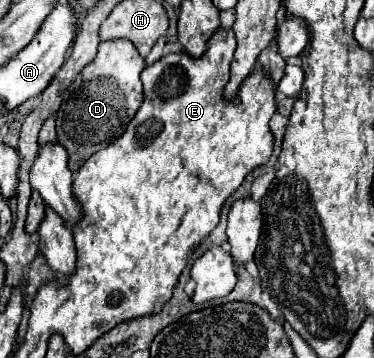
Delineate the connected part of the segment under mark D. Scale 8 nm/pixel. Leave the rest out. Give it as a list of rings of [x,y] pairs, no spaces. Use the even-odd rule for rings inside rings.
[[[106,40],[98,44],[98,56],[94,62],[84,66],[74,84],[62,94],[56,130],[58,142],[70,154],[68,164],[72,172],[78,172],[96,150],[108,146],[120,136],[120,132],[124,132],[144,98],[140,82],[142,70],[144,58],[136,52],[136,46],[130,40]]]

